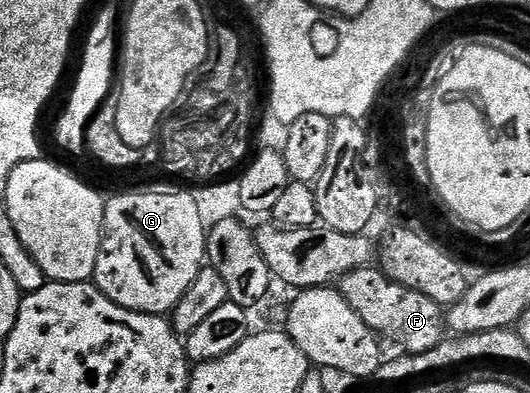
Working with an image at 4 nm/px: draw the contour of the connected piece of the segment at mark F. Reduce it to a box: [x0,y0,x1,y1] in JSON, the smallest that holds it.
[336,267,447,354]

